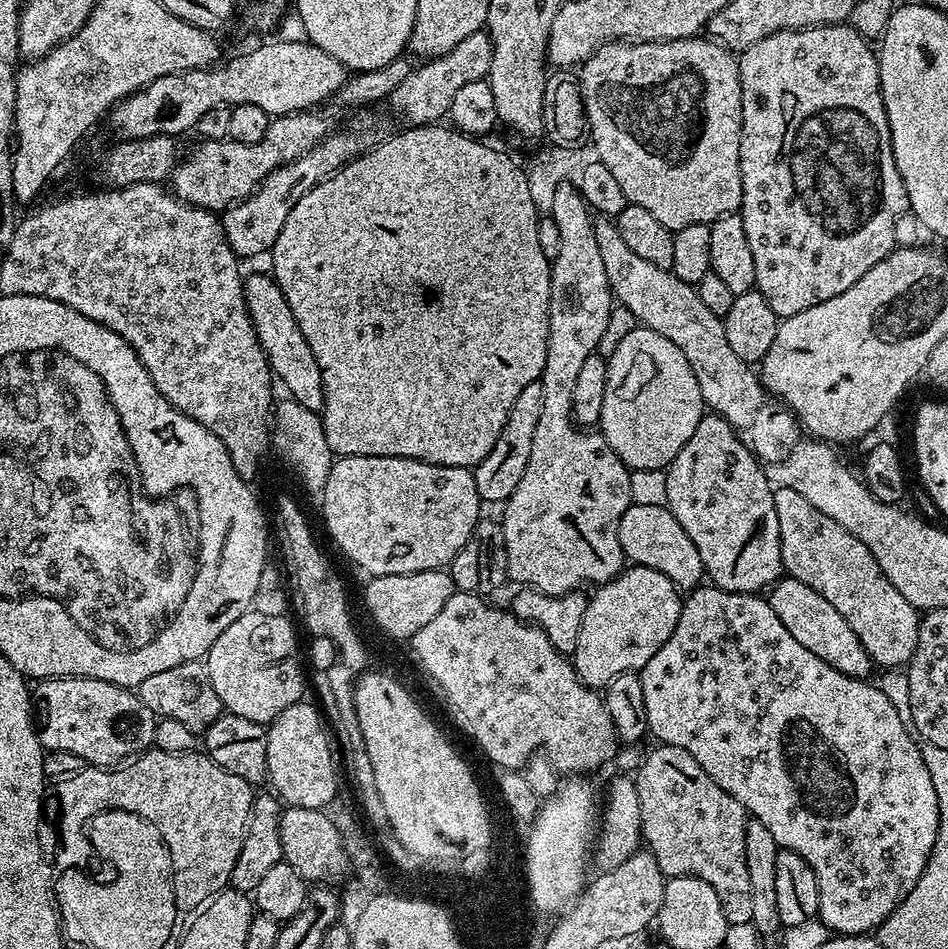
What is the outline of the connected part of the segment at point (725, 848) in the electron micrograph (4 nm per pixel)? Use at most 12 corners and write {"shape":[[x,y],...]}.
{"shape":[[682,746],[634,773],[665,877],[696,876],[751,925],[749,813]]}

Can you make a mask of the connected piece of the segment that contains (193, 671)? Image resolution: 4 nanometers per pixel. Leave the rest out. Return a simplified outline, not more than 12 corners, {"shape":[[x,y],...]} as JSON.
{"shape":[[200,660],[134,691],[157,717],[203,733],[222,715]]}

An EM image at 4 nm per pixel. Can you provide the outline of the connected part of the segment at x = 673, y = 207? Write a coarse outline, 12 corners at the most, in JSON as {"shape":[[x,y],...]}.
{"shape":[[703,35],[578,68],[591,147],[671,232],[742,202],[740,61]]}

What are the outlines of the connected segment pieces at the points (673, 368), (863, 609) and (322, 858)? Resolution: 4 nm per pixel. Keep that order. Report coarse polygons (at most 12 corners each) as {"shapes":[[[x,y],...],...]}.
{"shapes":[[[654,330],[607,357],[598,431],[629,470],[667,469],[706,414]],[[775,489],[784,572],[907,665],[921,613],[846,526]],[[318,808],[280,813],[283,863],[305,882],[350,872],[335,819]]]}

